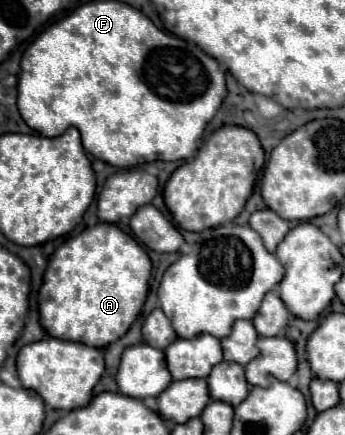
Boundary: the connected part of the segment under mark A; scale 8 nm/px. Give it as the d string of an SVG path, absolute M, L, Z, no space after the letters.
M98 223L90 229L84 229L80 235L64 241L48 261L48 267L44 271L44 283L38 291L40 325L50 337L78 341L96 349L104 349L106 345L120 339L140 315L148 295L150 271L152 263L148 253L136 243L134 237L126 235L116 225Z

